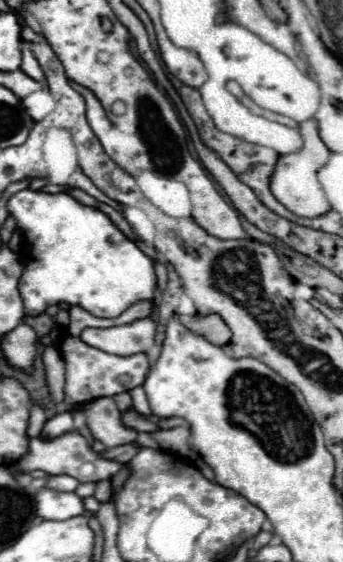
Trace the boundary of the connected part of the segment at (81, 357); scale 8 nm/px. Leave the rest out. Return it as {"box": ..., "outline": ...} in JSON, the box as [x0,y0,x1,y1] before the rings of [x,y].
{"box":[58,301,152,407],"outline":[[[138,301],[136,305],[130,305],[120,317],[114,317],[114,319],[100,319],[100,317],[94,317],[90,315],[88,311],[84,311],[82,307],[72,307],[70,309],[70,325],[68,329],[62,333],[62,339],[58,343],[60,347],[60,353],[66,361],[66,397],[64,397],[64,403],[70,407],[70,405],[78,405],[78,403],[84,403],[88,399],[94,399],[96,395],[104,395],[104,397],[112,397],[116,393],[122,393],[122,391],[128,391],[132,387],[138,387],[144,383],[144,377],[148,373],[148,357],[146,355],[130,355],[130,357],[118,357],[118,355],[110,355],[110,353],[104,353],[100,349],[94,349],[90,345],[86,345],[82,339],[80,339],[80,333],[82,329],[86,327],[114,327],[114,325],[124,325],[124,323],[132,323],[136,319],[142,319],[142,317],[148,317],[152,313],[152,303],[150,301]]]}

